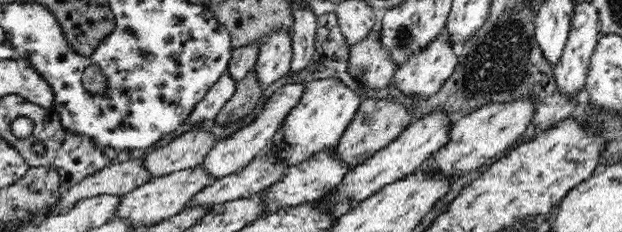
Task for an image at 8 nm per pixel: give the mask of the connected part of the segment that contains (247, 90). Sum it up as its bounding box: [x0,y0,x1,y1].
[215,71,262,126]

